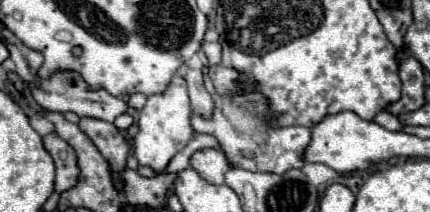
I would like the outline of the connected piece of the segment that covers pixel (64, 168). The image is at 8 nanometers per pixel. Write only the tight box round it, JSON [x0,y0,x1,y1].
[43,134,79,192]

